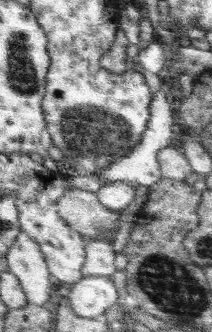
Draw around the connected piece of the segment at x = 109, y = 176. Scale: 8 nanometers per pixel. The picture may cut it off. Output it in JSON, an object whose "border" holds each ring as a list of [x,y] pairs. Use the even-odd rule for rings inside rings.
{"border":[[[162,89],[156,90],[152,102],[151,123],[149,124],[149,128],[145,130],[145,134],[139,144],[126,154],[126,156],[115,160],[115,162],[105,166],[102,170],[97,170],[97,172],[83,171],[82,175],[94,176],[95,178],[101,179],[104,183],[118,181],[121,183],[130,183],[134,186],[146,186],[148,188],[156,183],[162,182],[163,178],[157,156],[160,150],[171,144],[171,139],[178,131],[172,123],[172,110],[169,105],[166,101],[164,91],[162,91]]]}

